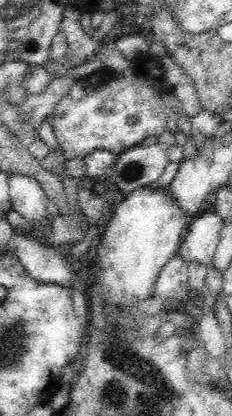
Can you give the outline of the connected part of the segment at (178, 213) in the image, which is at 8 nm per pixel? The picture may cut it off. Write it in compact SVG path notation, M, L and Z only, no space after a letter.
M148 186L126 196L118 206L113 207L110 216L94 245L96 258L92 263L100 267L96 282L102 290L106 308L121 312L154 296L159 273L174 255L179 254L180 235L190 220L177 206L169 189Z

